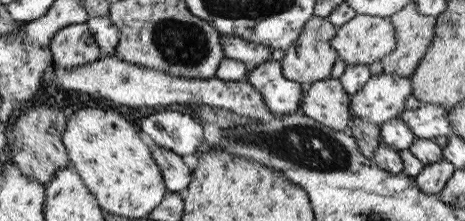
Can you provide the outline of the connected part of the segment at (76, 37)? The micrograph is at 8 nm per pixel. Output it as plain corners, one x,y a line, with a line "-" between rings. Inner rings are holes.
72,23
60,27
50,38
53,66
72,70
101,57
92,33
85,23

